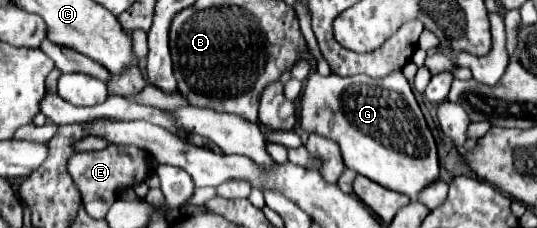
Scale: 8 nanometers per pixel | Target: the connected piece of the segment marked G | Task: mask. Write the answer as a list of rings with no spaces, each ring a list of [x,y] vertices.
[[[312,72],[302,90],[300,126],[306,132],[334,140],[342,150],[346,168],[410,200],[416,200],[422,188],[440,180],[434,136],[402,72],[392,72],[378,80],[364,74],[342,78]]]

